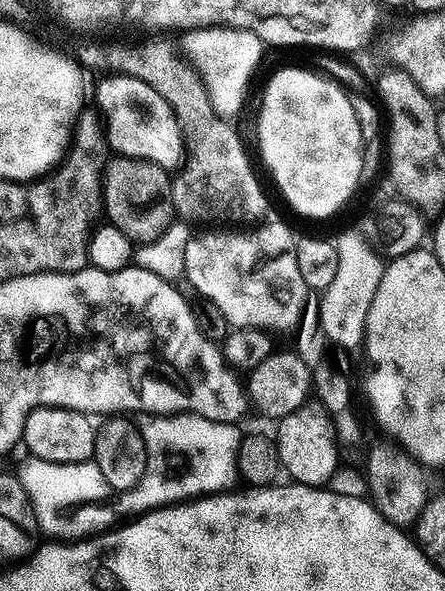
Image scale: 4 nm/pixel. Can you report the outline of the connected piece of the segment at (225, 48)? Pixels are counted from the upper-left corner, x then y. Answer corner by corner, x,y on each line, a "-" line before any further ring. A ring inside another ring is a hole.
189,29
182,34
181,53
188,65
195,68
203,86
207,88
209,103
219,117
235,119
243,109
243,100
247,97
247,84
263,57
265,46
257,35
244,29

